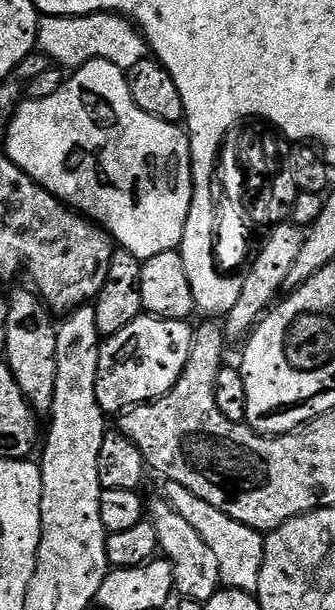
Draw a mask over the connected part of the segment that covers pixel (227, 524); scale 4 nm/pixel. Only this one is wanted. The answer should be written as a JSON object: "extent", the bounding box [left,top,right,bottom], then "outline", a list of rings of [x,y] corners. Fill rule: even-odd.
{"extent":[164,481,266,592],"outline":[[[167,481],[164,496],[171,506],[199,532],[218,560],[221,584],[224,588],[256,592],[260,583],[260,567],[264,559],[266,538],[259,530],[238,523],[231,516],[218,511],[204,500],[198,499],[188,488]]]}

